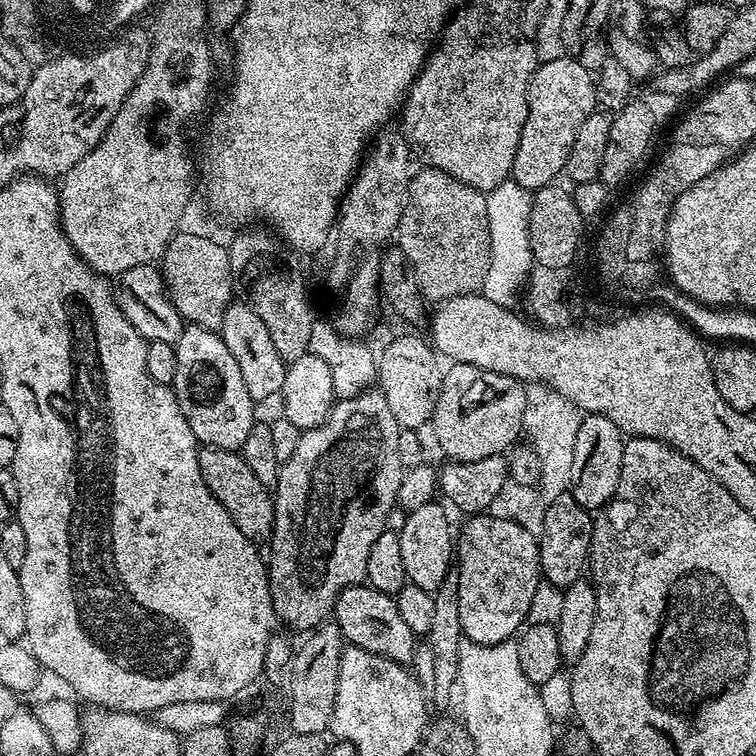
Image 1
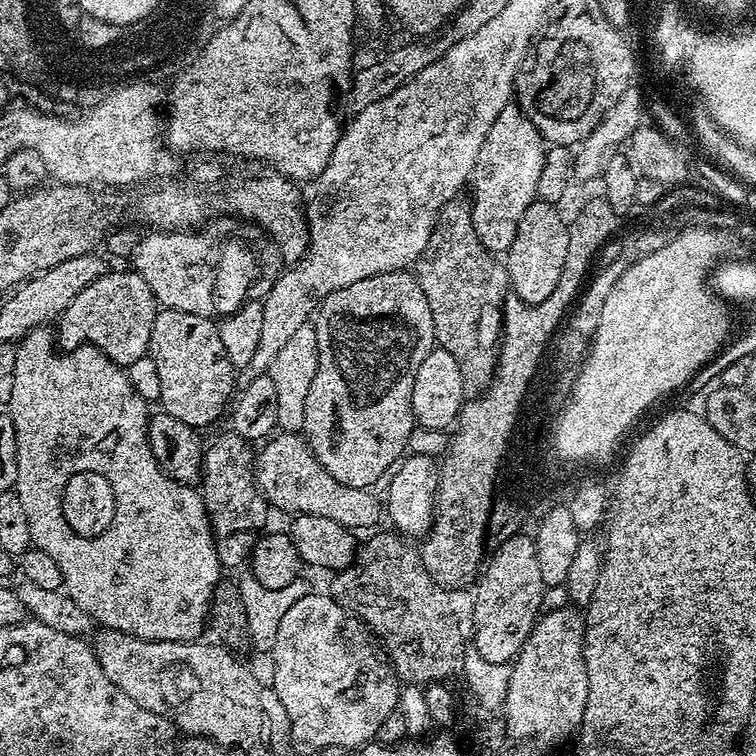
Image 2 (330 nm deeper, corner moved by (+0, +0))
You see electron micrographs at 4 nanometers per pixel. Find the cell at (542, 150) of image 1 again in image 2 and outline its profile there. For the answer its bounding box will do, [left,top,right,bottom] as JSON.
[470,103,545,253]

